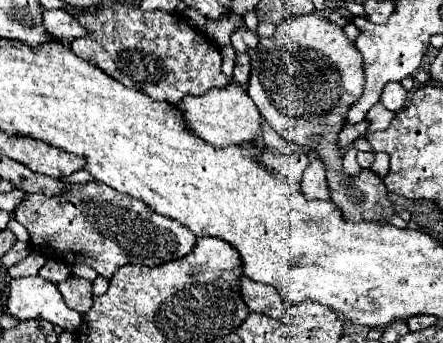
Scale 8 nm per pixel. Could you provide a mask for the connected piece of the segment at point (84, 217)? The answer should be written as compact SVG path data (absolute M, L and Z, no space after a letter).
M100 182L72 184L70 190L64 192L62 196L26 194L26 198L16 208L16 220L28 228L28 232L32 236L30 244L36 242L36 250L38 252L46 252L48 250L48 254L46 254L48 258L64 260L70 266L76 264L78 254L80 254L80 262L96 268L96 272L102 274L108 280L124 264L160 266L164 262L172 262L176 258L184 258L196 246L196 236L186 226L182 226L178 220L172 220L172 218L166 218L162 214L156 214L152 208L148 208L148 204L144 204L144 202L140 202L140 200L136 200L132 196L124 196L124 194L116 192L114 188L110 188L106 184L100 184Z

